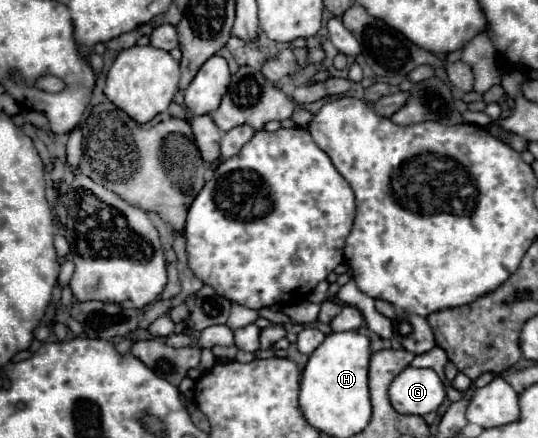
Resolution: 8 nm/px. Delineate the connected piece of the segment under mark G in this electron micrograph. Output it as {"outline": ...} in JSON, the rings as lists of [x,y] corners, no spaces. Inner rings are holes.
{"outline":[[[408,365],[402,373],[398,373],[394,377],[394,381],[390,385],[390,403],[398,413],[426,415],[430,411],[436,411],[444,399],[446,399],[446,391],[434,369],[416,369],[416,367]]]}

